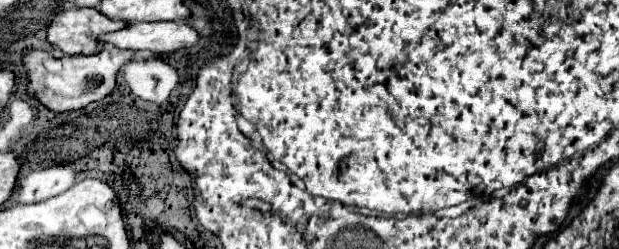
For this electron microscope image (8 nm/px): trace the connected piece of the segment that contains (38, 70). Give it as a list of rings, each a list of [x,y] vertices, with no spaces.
[[[108,46],[92,56],[62,56],[34,50],[22,58],[22,64],[30,78],[30,92],[36,94],[36,98],[50,110],[68,112],[76,108],[86,108],[90,102],[102,100],[106,94],[110,94],[114,90],[116,76],[120,74],[122,66],[130,62],[132,56],[134,50],[120,50],[114,46]]]

